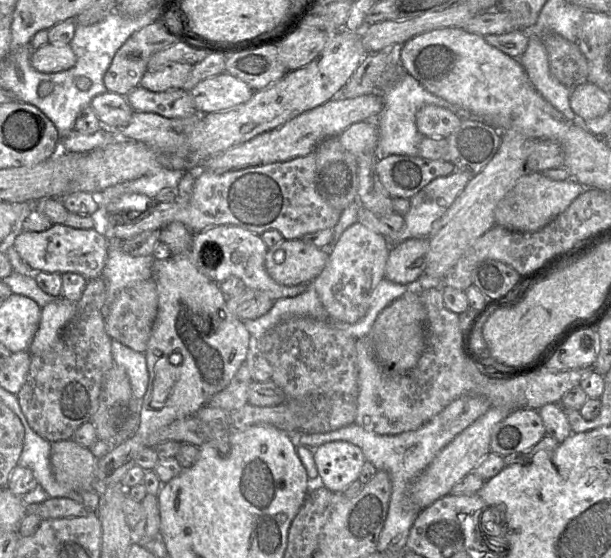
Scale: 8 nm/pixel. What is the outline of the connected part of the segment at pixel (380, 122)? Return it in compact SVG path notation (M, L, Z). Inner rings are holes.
M406 71L393 86L389 87L381 94L383 98L383 109L375 119L379 130L379 156L419 156L419 144L424 136L417 129L415 116L416 112L425 105L435 105L446 108L458 115L461 119L476 118L461 106L452 104L429 92Z

